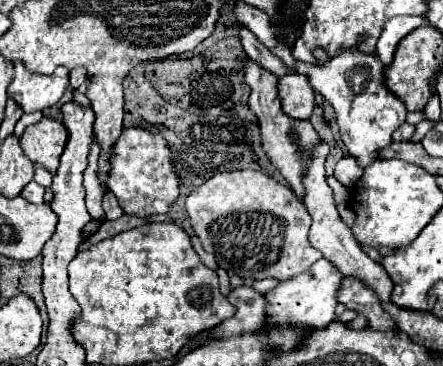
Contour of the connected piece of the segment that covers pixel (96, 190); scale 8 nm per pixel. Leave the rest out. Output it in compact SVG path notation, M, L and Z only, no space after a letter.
M93 143L93 149L91 149L91 155L89 155L89 165L85 169L85 189L87 189L87 211L93 219L99 219L99 221L105 221L105 215L103 215L103 209L101 209L101 199L103 199L103 189L97 181L97 153L99 145Z

